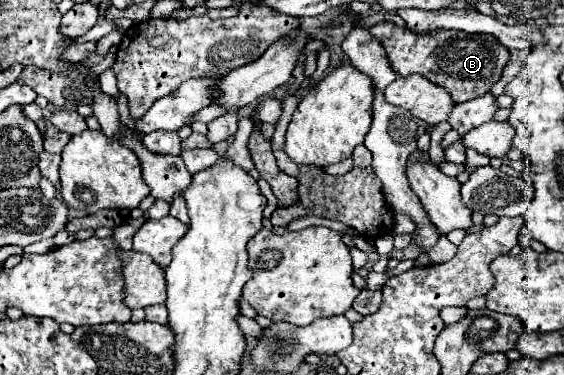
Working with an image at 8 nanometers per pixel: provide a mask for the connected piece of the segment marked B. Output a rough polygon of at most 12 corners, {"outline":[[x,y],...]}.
{"outline":[[370,32],[400,76],[454,102],[488,94],[510,58],[488,34]]}

